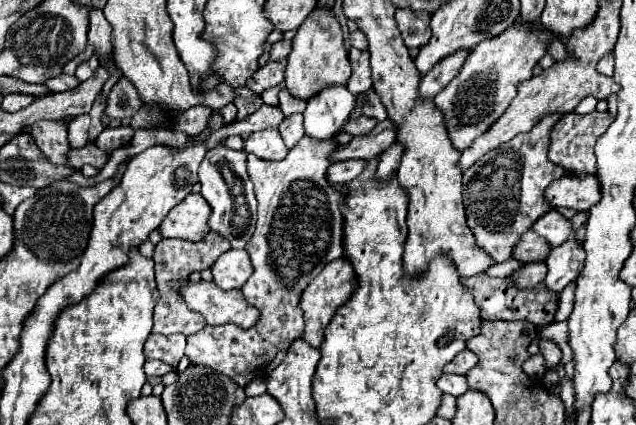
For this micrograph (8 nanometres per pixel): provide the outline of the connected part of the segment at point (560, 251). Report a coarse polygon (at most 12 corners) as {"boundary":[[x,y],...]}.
{"boundary":[[571,218],[573,234],[545,260],[545,286],[557,298],[583,270],[575,232],[587,220]]}

